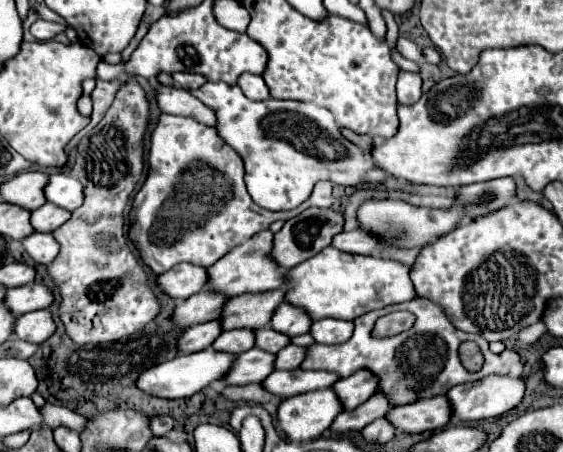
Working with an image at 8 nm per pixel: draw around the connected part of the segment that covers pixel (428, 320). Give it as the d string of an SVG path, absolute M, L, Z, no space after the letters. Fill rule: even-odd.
M415 297L415 299L405 301L405 303L389 305L385 309L369 311L369 313L361 315L359 319L355 319L353 323L355 323L355 329L353 329L353 335L347 343L341 343L341 345L313 343L313 345L309 345L305 351L303 367L305 367L305 371L331 371L331 373L337 373L341 379L347 377L349 373L367 369L379 377L377 393L385 395L393 405L407 405L407 403L415 403L421 399L445 395L445 391L449 391L449 387L479 381L487 375L511 375L521 365L519 355L515 351L503 351L499 355L491 353L489 343L485 339L481 339L481 335L457 331L445 319L441 307L437 307L433 301L421 299L421 297ZM399 309L407 309L407 311L415 313L415 317L417 317L415 325L399 335L393 335L393 337L375 337L371 333L375 321L379 317L393 313L393 311L399 311ZM463 341L475 341L479 345L479 349L485 357L481 371L469 373L461 365L461 361L457 357L457 349Z

